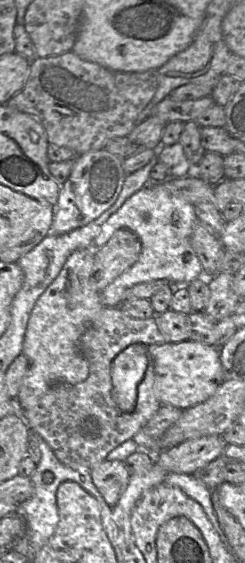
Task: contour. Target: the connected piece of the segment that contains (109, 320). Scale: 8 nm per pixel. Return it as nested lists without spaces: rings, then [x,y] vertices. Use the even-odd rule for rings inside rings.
[[[103,306],[80,339],[80,351],[89,368],[86,380],[77,384],[55,384],[32,407],[23,410],[30,431],[41,437],[58,460],[72,469],[91,470],[105,461],[112,450],[127,440],[133,440],[161,406],[157,396],[154,348],[164,343],[155,316],[135,319],[126,315],[119,306]],[[132,344],[146,346],[148,365],[137,388],[136,407],[133,412],[124,413],[113,398],[112,364],[116,356]]]

